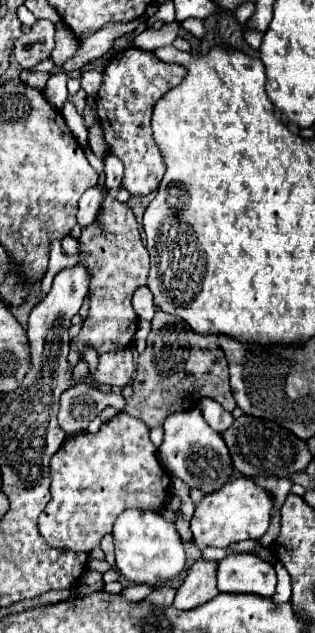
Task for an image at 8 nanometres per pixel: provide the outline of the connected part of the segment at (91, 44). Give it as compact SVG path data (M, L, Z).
M140 17L136 21L130 21L130 23L108 23L104 25L100 31L96 31L94 35L86 37L82 43L80 43L80 49L76 53L76 57L68 59L64 65L62 65L62 73L72 73L76 69L82 69L84 65L88 65L90 61L94 59L100 59L104 53L110 51L110 45L114 43L116 37L122 37L126 33L132 33L140 23L144 23L146 19Z

